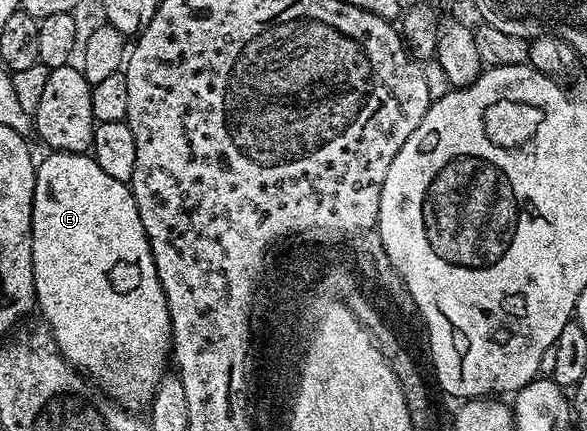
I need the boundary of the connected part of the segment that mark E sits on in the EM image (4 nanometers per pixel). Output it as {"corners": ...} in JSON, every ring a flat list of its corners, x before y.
{"corners":[[46,152,46,157,40,158,37,165,37,178,35,179,35,195,33,196,33,242,31,255,33,256,33,295,36,308,41,308,44,324,48,325,49,332,57,350,65,357,65,362,72,365,78,373,91,379,92,384,100,392,108,395,109,399,116,401,122,409,141,411,152,402,155,391,159,387,162,377,166,376,166,359,171,353,173,328,169,322,169,308,163,287,157,278,157,268,153,252,149,246,149,236,143,231,143,223,139,219,137,204,133,198,133,190,128,184,119,179,111,179,103,167,92,155,85,153,58,153]]}

